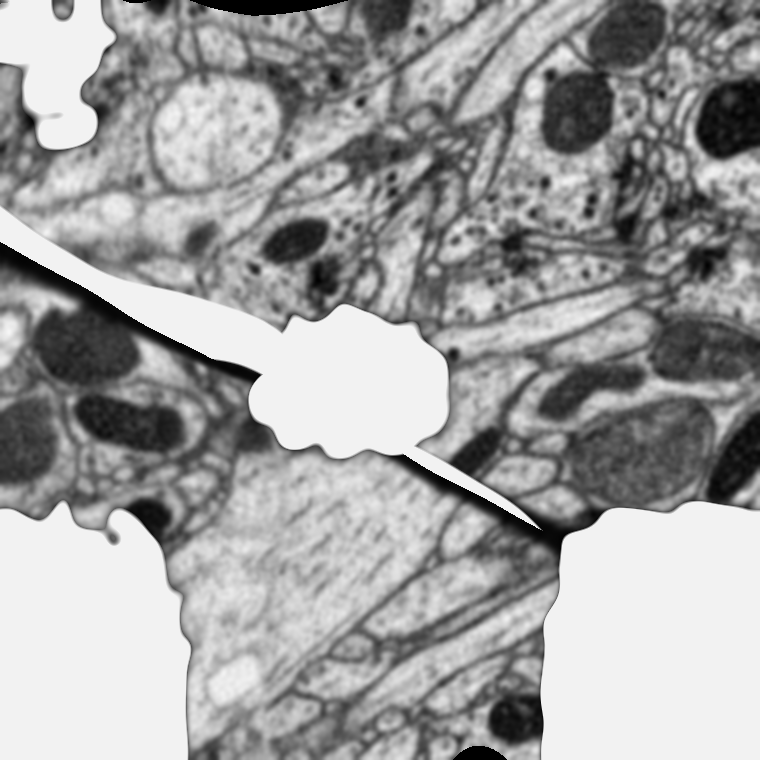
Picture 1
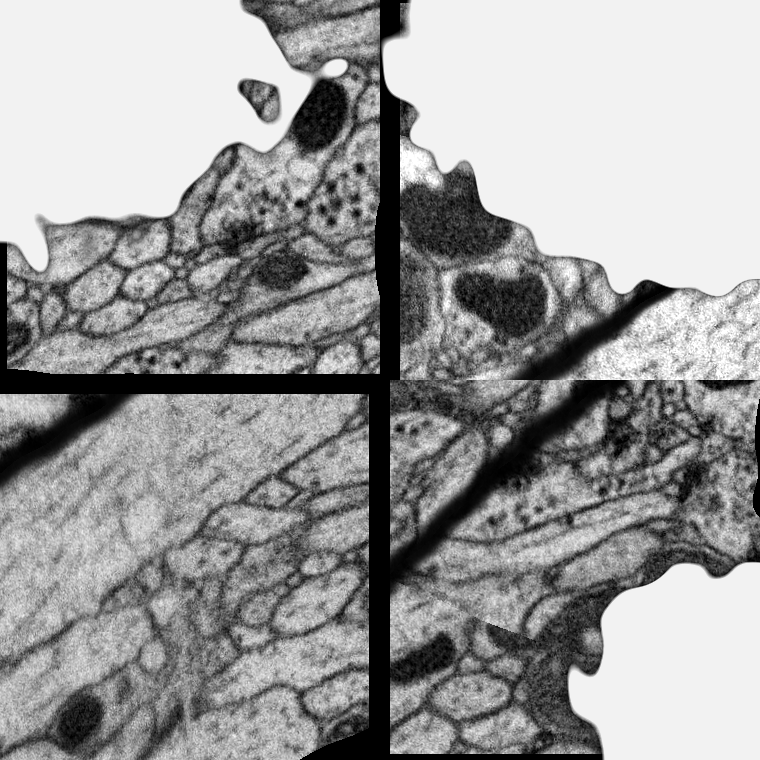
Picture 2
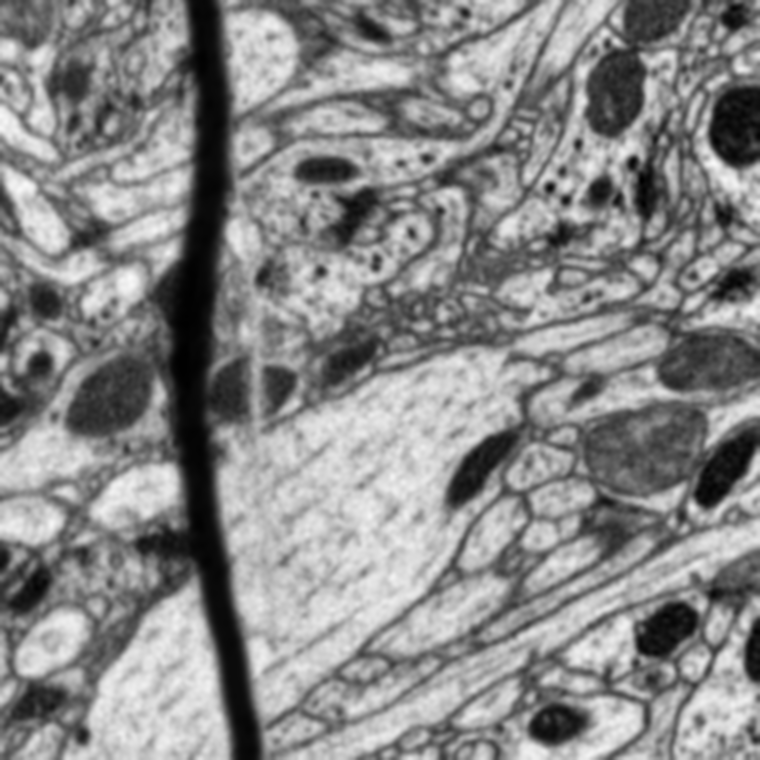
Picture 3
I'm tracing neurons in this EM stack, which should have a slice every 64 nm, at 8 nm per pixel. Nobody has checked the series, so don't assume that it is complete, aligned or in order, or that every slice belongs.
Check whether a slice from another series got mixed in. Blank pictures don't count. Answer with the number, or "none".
none

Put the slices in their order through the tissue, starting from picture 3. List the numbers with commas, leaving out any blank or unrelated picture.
3, 1, 2

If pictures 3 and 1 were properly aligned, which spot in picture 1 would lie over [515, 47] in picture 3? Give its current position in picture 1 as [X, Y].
[462, 55]

